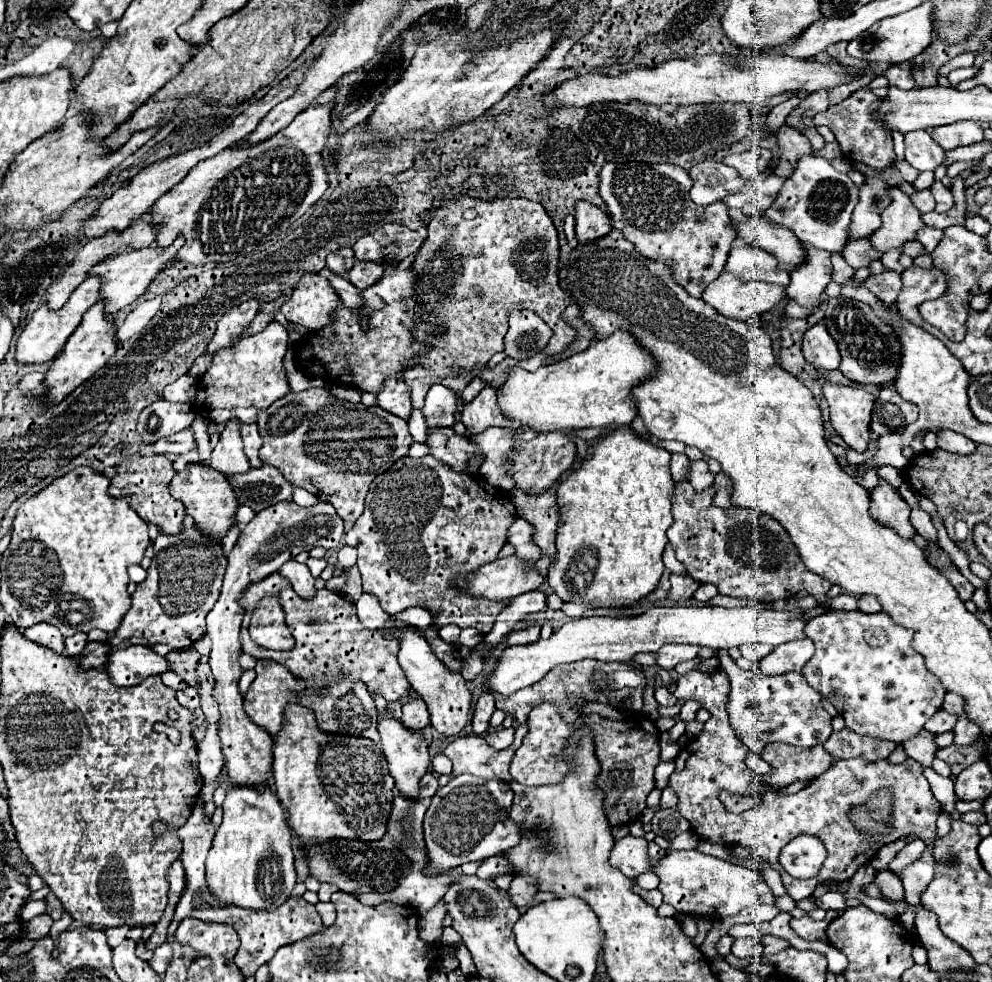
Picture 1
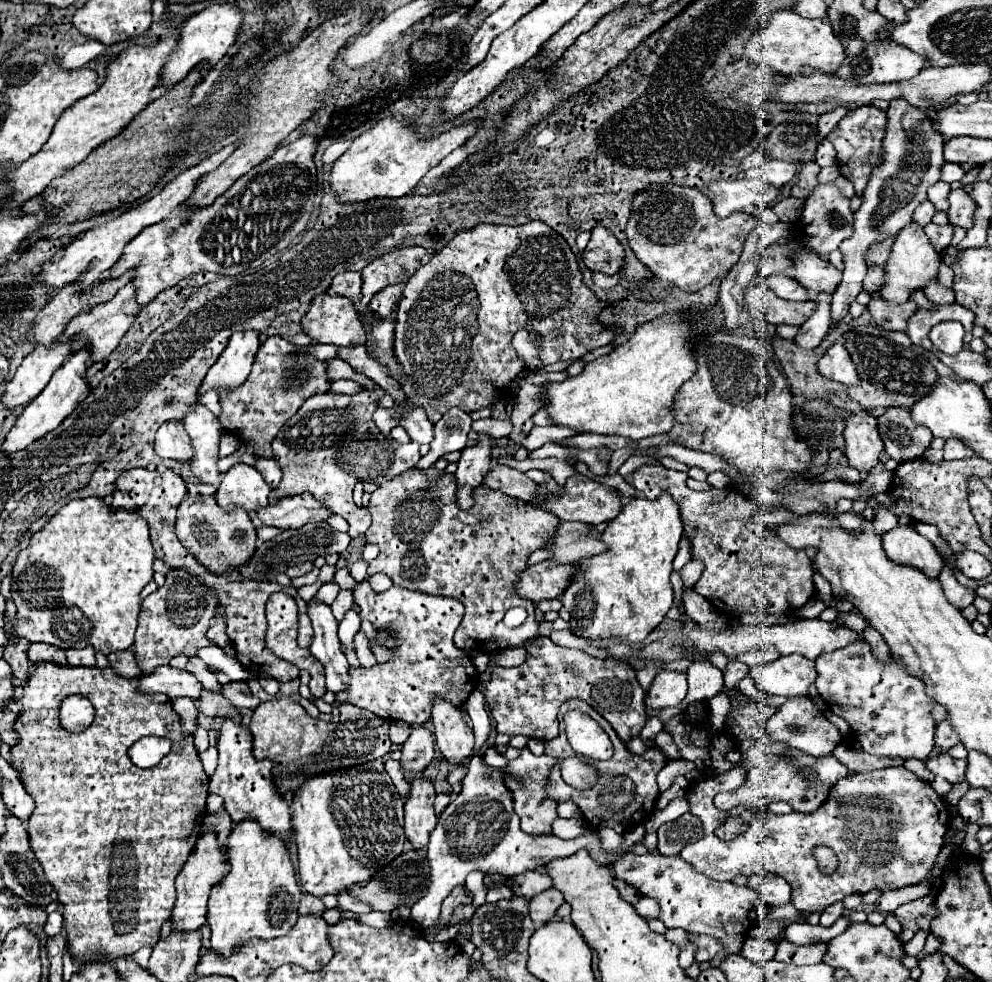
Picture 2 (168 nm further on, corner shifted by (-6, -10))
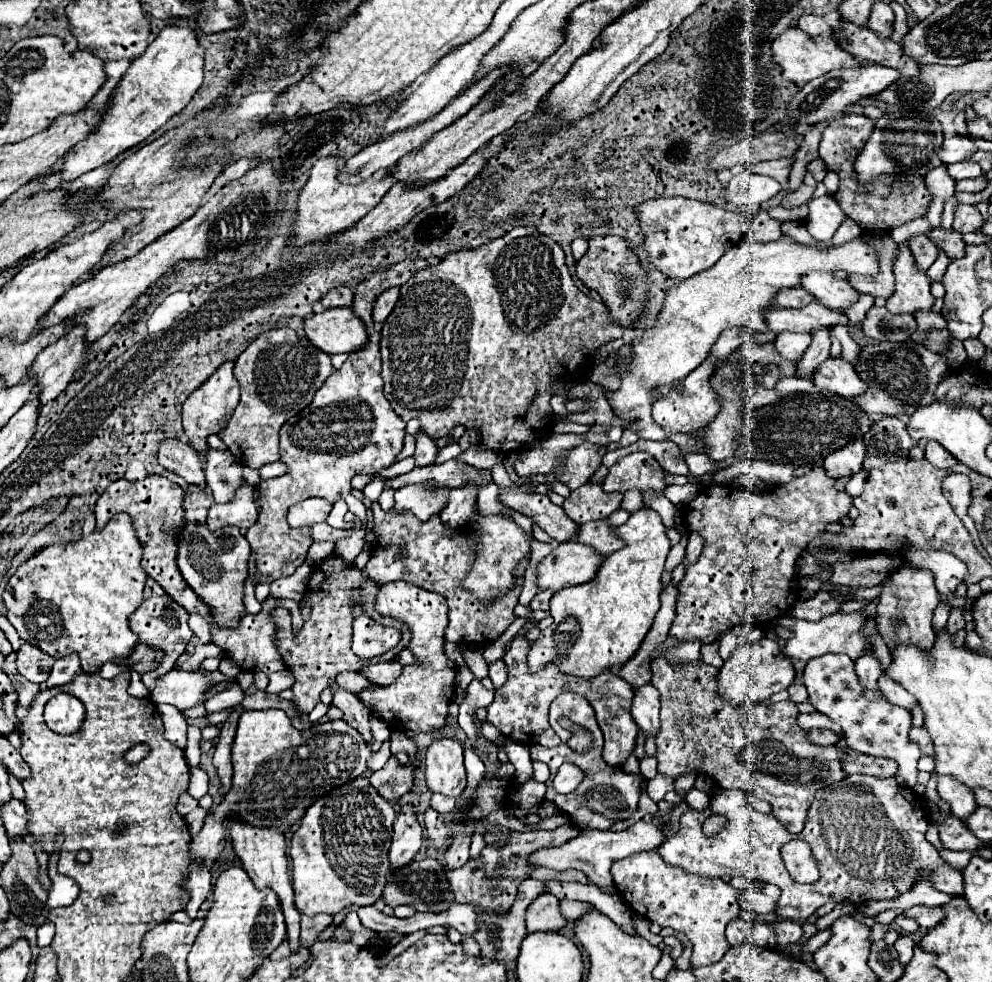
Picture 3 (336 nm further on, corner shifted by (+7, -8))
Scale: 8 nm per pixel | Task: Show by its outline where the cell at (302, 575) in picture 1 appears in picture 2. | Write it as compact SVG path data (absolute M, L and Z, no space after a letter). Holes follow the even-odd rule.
M315 599L307 601L307 613L311 617L315 637L309 651L323 663L327 691L343 691L347 687L347 669L349 663L341 651L341 641L337 637L337 619L331 613L331 607L317 603Z

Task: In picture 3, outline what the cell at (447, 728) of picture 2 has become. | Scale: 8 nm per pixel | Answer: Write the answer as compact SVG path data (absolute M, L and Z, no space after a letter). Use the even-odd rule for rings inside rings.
M440 739L426 753L426 783L432 793L458 797L466 787L464 749L454 739Z

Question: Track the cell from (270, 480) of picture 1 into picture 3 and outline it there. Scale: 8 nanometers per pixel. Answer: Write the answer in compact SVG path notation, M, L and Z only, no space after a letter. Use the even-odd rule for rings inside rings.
M312 497L312 499L300 501L294 507L290 507L288 523L290 523L290 527L304 527L304 525L322 523L328 519L330 511L332 511L332 503Z

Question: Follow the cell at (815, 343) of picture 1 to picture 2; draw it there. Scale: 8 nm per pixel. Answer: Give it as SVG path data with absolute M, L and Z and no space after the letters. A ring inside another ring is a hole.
M841 343L831 345L823 353L823 357L817 361L817 369L823 377L833 379L833 381L843 383L843 385L857 385L859 383L855 365L853 365L847 349Z

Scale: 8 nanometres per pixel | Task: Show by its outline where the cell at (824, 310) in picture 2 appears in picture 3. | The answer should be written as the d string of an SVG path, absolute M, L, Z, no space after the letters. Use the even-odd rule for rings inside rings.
M780 333L774 341L778 353L786 361L798 361L810 347L812 337L808 333Z

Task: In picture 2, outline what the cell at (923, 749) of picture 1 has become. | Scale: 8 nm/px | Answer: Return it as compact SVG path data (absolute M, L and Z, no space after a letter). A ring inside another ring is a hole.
M941 753L937 757L929 757L925 761L925 767L933 775L939 775L939 777L951 781L951 783L959 783L961 781L959 777L965 775L967 763L965 763L965 759L953 759L949 753Z

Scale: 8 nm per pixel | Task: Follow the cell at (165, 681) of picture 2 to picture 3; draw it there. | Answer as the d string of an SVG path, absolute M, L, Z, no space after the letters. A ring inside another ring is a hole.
M172 669L170 673L166 673L156 681L156 689L150 693L150 699L154 703L168 703L184 711L204 703L206 693L214 685L216 683L210 681L206 675L202 675L200 671L186 673L186 671Z

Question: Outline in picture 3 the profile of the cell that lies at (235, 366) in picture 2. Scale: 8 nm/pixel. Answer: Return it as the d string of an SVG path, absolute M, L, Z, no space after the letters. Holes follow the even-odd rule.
M232 361L224 363L200 389L196 389L186 401L184 401L184 409L182 409L182 423L184 423L184 433L188 437L188 443L192 449L196 449L196 453L200 453L200 459L206 461L206 453L208 453L208 437L214 433L220 433L230 415L234 413L236 405L238 405L238 397L240 397L240 389L238 389L238 381L232 375Z

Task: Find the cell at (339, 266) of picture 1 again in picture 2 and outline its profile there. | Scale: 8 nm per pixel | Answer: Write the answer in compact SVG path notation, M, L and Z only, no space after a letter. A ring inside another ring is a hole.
M343 271L333 277L333 283L329 287L329 293L349 297L351 301L361 299L361 273L357 271Z

